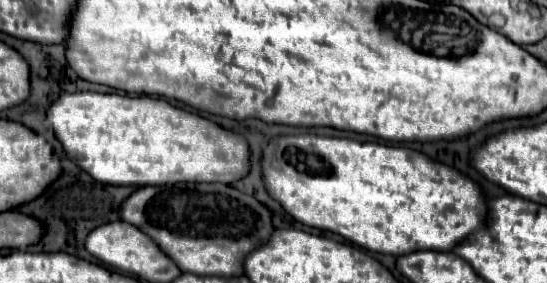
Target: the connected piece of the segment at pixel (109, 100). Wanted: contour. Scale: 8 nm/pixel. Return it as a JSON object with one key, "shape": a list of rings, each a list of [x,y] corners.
{"shape":[[[65,92],[61,94],[49,108],[47,108],[47,116],[49,126],[55,134],[55,138],[61,142],[65,154],[69,160],[73,160],[79,168],[83,168],[83,172],[87,172],[89,176],[95,176],[95,180],[103,182],[103,184],[115,184],[115,186],[161,186],[161,184],[177,184],[177,182],[223,182],[223,184],[231,184],[233,180],[241,178],[247,174],[249,170],[249,146],[243,140],[243,136],[233,134],[233,132],[225,132],[223,128],[219,128],[215,122],[205,120],[193,112],[181,110],[171,106],[167,100],[161,98],[151,98],[151,96],[121,96],[121,94],[99,94],[99,92]]]}

